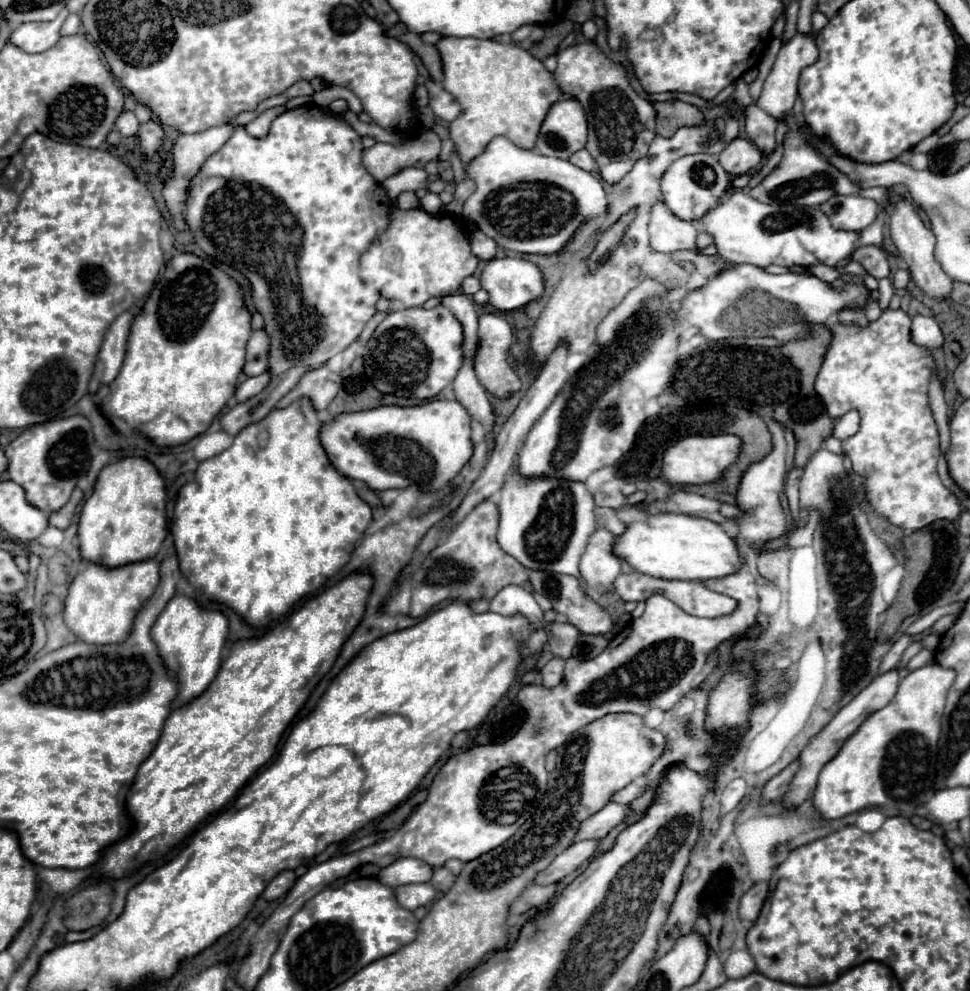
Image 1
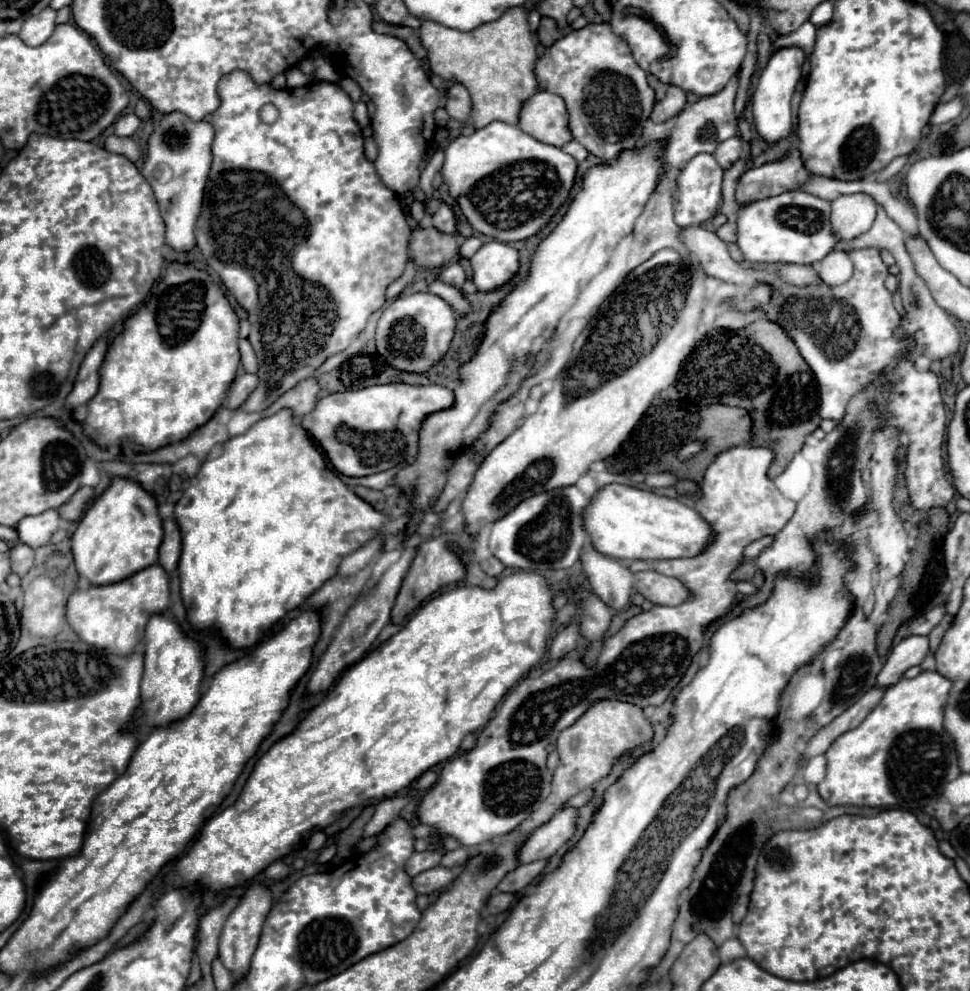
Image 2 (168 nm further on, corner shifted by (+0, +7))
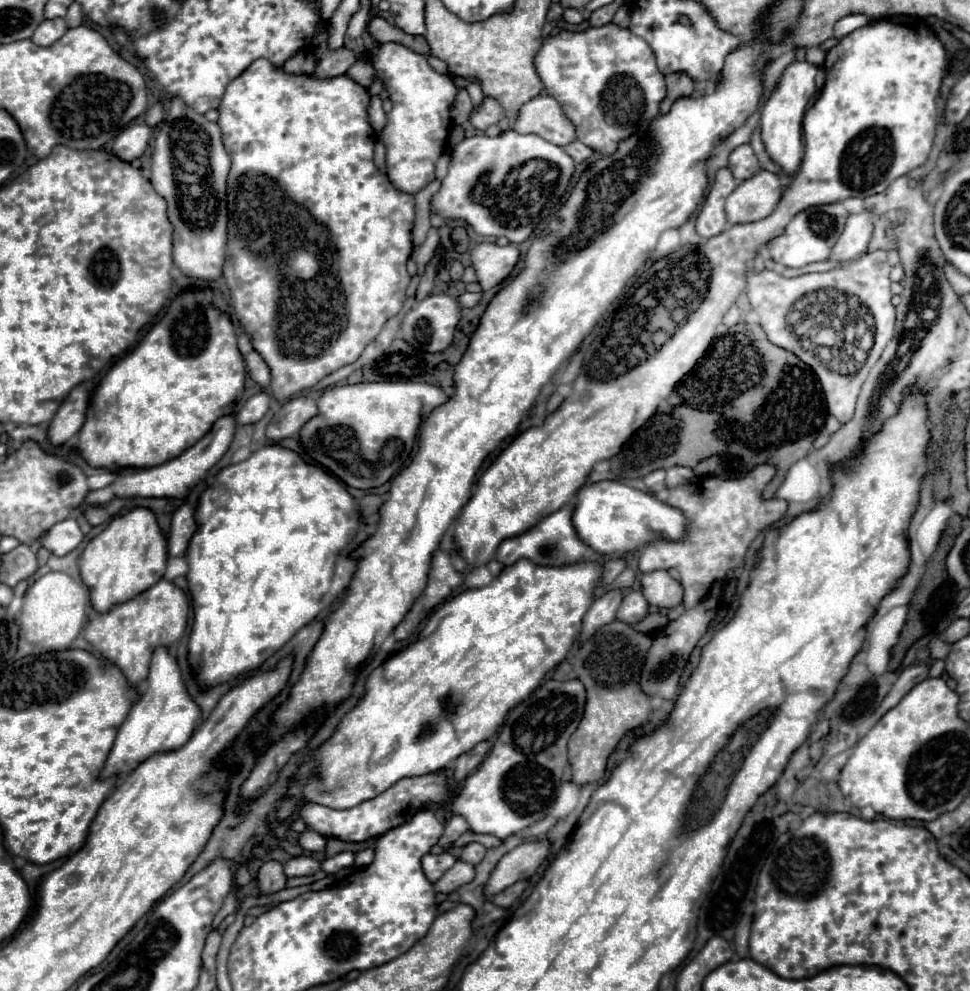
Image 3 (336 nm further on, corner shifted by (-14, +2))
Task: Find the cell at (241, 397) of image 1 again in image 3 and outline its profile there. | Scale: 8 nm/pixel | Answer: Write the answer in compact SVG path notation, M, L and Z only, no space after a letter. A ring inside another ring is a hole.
M255 394L255 396L251 396L245 402L245 406L237 412L237 424L245 426L245 424L259 422L265 416L265 412L269 410L269 400L271 398L267 394Z

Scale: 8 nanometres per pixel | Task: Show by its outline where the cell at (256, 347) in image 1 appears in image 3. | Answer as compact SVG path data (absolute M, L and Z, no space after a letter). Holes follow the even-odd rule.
M253 350L245 356L245 364L247 364L247 370L249 370L249 376L261 384L261 386L269 386L271 384L271 372L269 372L269 366L263 362L263 358Z

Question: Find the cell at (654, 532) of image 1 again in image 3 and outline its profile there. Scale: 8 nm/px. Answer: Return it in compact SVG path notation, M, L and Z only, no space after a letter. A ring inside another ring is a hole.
M603 480L579 488L579 494L575 494L573 526L579 540L599 554L625 554L645 542L659 538L679 540L685 534L685 518L679 510L617 480Z

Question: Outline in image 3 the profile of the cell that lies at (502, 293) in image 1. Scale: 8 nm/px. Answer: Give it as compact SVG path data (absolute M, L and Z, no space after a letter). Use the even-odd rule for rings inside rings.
M481 242L471 250L471 264L477 274L477 282L483 290L491 290L503 282L519 260L519 250L511 244L497 246L493 242Z

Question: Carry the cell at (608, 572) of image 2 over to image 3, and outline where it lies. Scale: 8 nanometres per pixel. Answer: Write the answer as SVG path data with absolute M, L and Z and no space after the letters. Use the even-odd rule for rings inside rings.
M627 592L617 610L617 620L625 624L637 624L647 616L647 608L649 604L641 592Z

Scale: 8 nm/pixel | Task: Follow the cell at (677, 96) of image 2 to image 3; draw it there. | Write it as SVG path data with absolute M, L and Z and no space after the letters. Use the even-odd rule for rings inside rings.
M673 72L673 74L667 74L667 94L661 102L661 114L667 114L671 104L681 98L681 96L689 96L693 94L693 80L683 74L683 72Z

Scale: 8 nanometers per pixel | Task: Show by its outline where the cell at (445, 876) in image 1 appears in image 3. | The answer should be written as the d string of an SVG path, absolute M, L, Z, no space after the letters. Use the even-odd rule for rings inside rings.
M471 842L471 844L467 844L467 846L463 848L463 852L461 852L461 860L469 862L469 864L479 864L479 862L483 860L485 852L487 852L487 848L485 848L483 844L479 844L479 842Z

